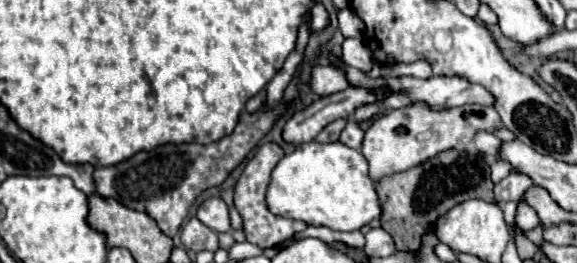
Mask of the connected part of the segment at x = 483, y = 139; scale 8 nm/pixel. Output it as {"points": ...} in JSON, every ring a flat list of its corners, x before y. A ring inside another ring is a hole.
{"points":[[476,133,474,135,474,145,478,151,482,153,490,153,490,155,496,155,498,149,500,149,500,139,494,137,492,133]]}

